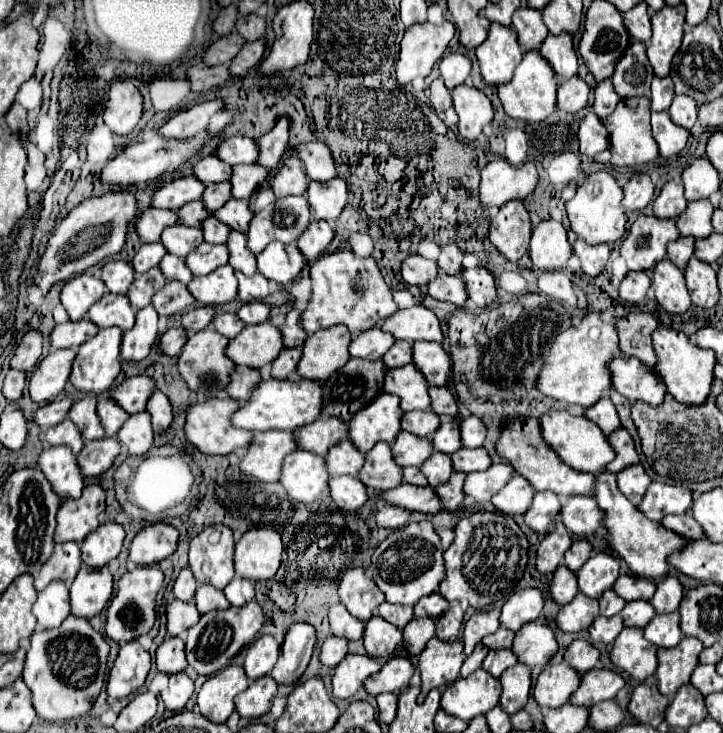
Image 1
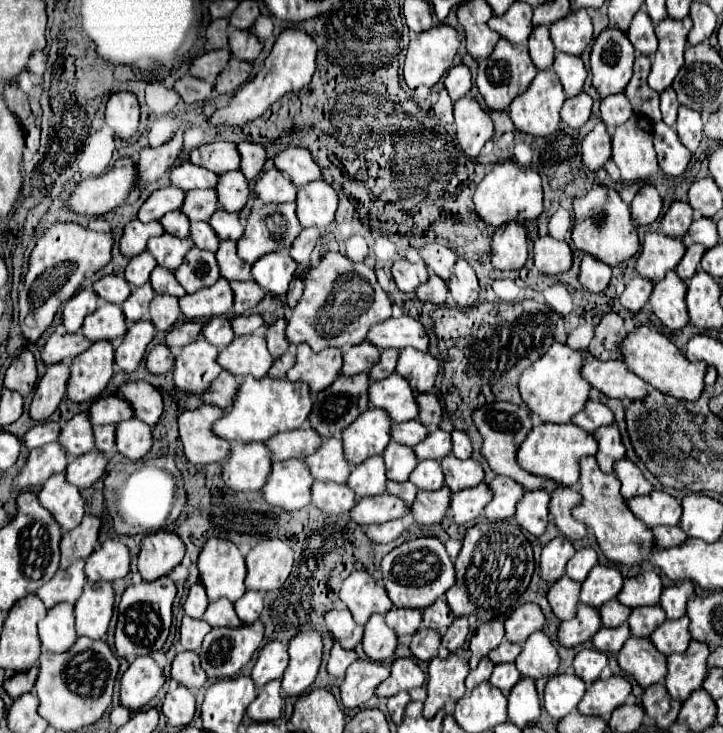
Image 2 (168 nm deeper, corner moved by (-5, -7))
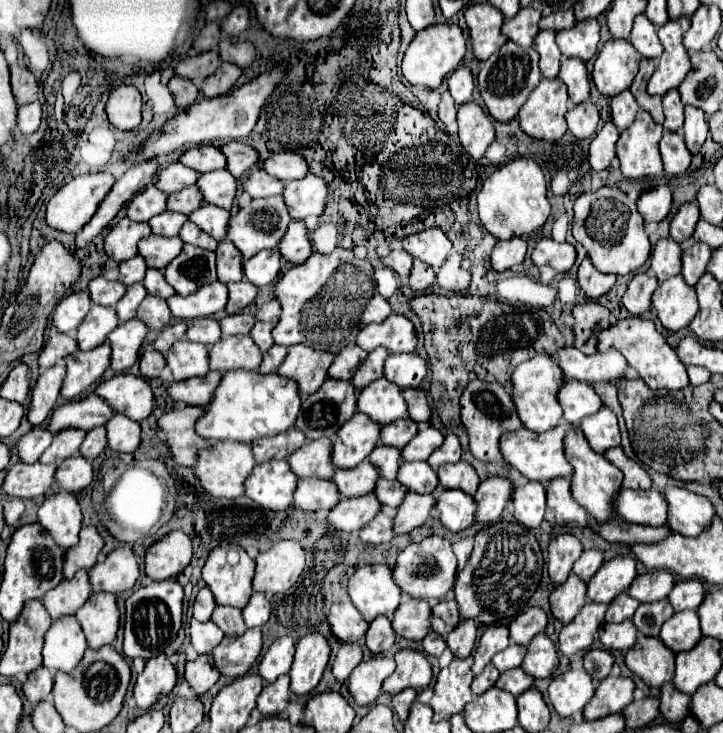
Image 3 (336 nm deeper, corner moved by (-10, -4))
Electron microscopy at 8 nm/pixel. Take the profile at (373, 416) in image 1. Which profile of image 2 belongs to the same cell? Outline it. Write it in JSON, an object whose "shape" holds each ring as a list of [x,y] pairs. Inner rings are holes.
{"shape":[[[381,408],[365,410],[343,432],[343,452],[351,466],[361,464],[365,458],[381,454],[389,444],[391,420]]]}

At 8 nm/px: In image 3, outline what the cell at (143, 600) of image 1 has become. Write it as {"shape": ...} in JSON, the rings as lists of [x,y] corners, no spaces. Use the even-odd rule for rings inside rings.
{"shape":[[[164,579],[160,583],[150,583],[148,587],[140,587],[126,599],[126,619],[124,619],[124,655],[126,657],[130,659],[156,657],[176,639],[180,629],[180,619],[182,619],[182,597],[184,597],[182,585],[176,579]]]}

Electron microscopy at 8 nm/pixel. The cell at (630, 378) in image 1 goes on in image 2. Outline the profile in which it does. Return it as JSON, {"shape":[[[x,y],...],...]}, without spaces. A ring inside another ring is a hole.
{"shape":[[[589,358],[581,366],[581,374],[593,388],[597,388],[609,398],[619,398],[625,404],[633,400],[641,400],[647,394],[645,390],[647,384],[637,374],[633,374],[621,360],[601,362]]]}

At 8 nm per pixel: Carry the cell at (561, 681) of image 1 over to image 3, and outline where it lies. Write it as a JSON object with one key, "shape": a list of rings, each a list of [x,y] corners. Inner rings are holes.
{"shape":[[[584,669],[556,675],[548,687],[550,703],[562,717],[570,717],[572,713],[580,711],[592,699],[592,695],[594,695],[594,683]]]}

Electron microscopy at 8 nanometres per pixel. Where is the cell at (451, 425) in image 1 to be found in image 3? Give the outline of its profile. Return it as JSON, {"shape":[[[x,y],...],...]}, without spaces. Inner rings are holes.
{"shape":[[[434,427],[420,429],[414,441],[410,441],[410,445],[402,449],[402,459],[404,461],[426,461],[438,447],[442,447],[442,443],[444,443],[444,435],[438,429]]]}

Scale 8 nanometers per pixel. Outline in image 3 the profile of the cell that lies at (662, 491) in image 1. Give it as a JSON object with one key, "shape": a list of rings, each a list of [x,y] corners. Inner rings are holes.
{"shape":[[[620,489],[620,497],[614,501],[614,509],[624,521],[630,523],[666,525],[668,521],[668,501],[656,489]]]}

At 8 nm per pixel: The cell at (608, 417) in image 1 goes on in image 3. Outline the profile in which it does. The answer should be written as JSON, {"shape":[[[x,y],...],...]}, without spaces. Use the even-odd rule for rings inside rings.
{"shape":[[[566,381],[560,389],[560,403],[564,409],[564,419],[574,425],[578,425],[582,417],[594,415],[604,407],[596,391],[582,381]]]}

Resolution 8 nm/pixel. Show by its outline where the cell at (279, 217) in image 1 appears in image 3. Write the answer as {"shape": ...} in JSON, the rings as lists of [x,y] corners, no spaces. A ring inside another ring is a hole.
{"shape":[[[282,195],[266,197],[266,199],[252,199],[248,207],[240,209],[238,215],[230,219],[230,241],[238,247],[244,259],[250,259],[262,249],[276,249],[288,229],[288,223],[290,223],[290,213]]]}

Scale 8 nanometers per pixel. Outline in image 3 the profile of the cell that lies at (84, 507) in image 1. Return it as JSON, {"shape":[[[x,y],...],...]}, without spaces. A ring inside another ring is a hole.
{"shape":[[[94,525],[82,527],[80,541],[76,547],[66,549],[64,555],[64,577],[70,579],[78,569],[90,569],[98,561],[98,553],[102,549],[102,537]]]}

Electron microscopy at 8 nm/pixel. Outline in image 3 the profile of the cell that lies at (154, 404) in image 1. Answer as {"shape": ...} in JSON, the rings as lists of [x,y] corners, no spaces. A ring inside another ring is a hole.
{"shape":[[[116,375],[98,385],[96,395],[106,399],[116,413],[132,417],[134,421],[144,421],[152,415],[156,399],[150,383],[136,375]]]}

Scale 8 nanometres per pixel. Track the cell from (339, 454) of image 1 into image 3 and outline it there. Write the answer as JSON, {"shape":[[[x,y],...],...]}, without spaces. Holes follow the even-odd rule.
{"shape":[[[322,437],[316,441],[308,441],[302,449],[290,455],[290,467],[298,477],[320,477],[320,479],[334,479],[334,463],[332,463],[332,439]]]}

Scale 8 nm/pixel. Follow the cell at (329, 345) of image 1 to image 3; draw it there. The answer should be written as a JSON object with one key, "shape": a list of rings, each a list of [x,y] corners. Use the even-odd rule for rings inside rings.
{"shape":[[[308,345],[288,347],[288,357],[278,369],[282,377],[298,381],[302,397],[312,395],[328,379],[328,367],[334,363],[334,355],[326,351],[310,349]]]}

